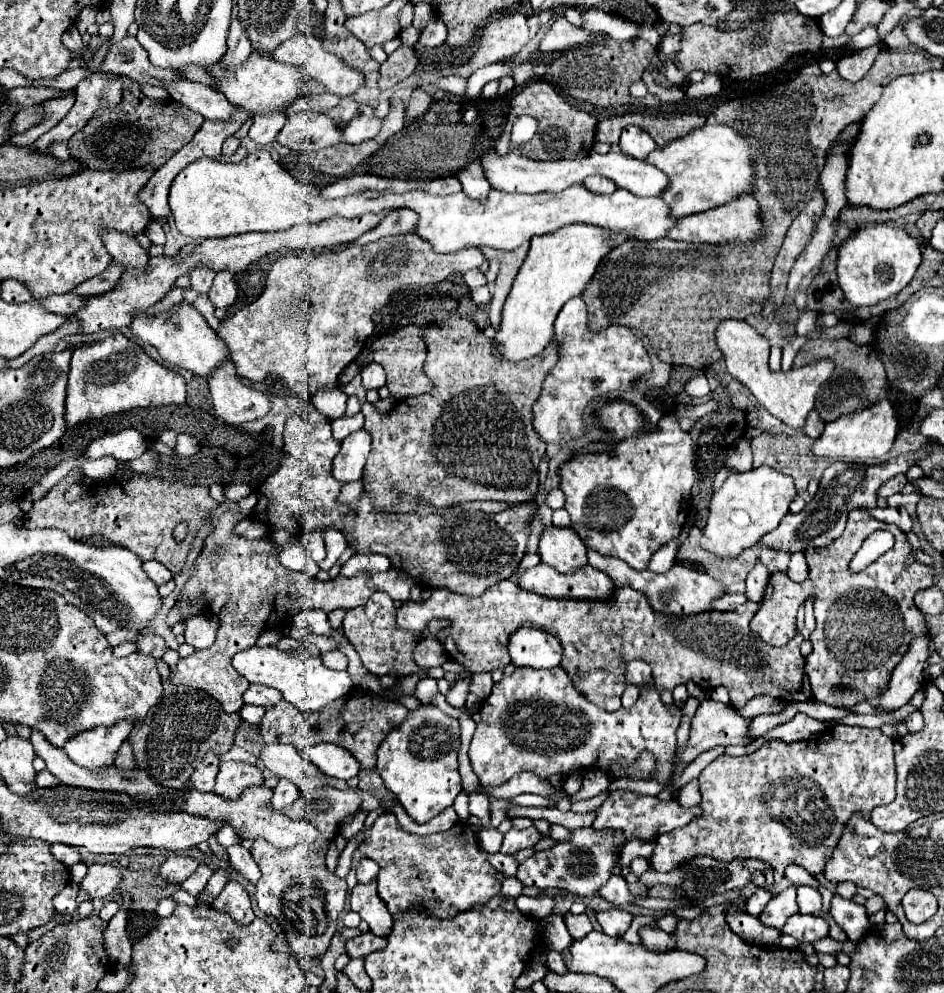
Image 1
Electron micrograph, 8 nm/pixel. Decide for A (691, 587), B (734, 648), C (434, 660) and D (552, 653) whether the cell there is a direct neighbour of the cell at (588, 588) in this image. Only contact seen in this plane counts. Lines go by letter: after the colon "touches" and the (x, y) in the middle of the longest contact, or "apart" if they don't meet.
A: touches (603, 572)
B: touches (561, 597)
C: apart
D: apart

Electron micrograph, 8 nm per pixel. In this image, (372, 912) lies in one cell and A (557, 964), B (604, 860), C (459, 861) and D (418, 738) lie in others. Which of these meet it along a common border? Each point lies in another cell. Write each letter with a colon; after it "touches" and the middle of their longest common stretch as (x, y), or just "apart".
A: apart
B: apart
C: touches (382, 898)
D: apart

